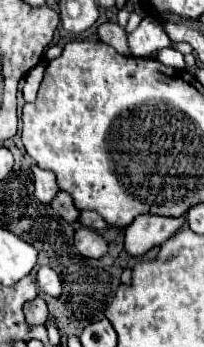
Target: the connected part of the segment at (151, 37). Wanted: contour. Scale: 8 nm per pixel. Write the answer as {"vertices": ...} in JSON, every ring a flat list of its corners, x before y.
{"vertices":[[146,16,140,22,140,26,132,34,128,34,128,44,130,44,132,56,138,56,138,58,146,56,148,58,150,52,172,46,172,40,164,34,160,22,154,16]]}

